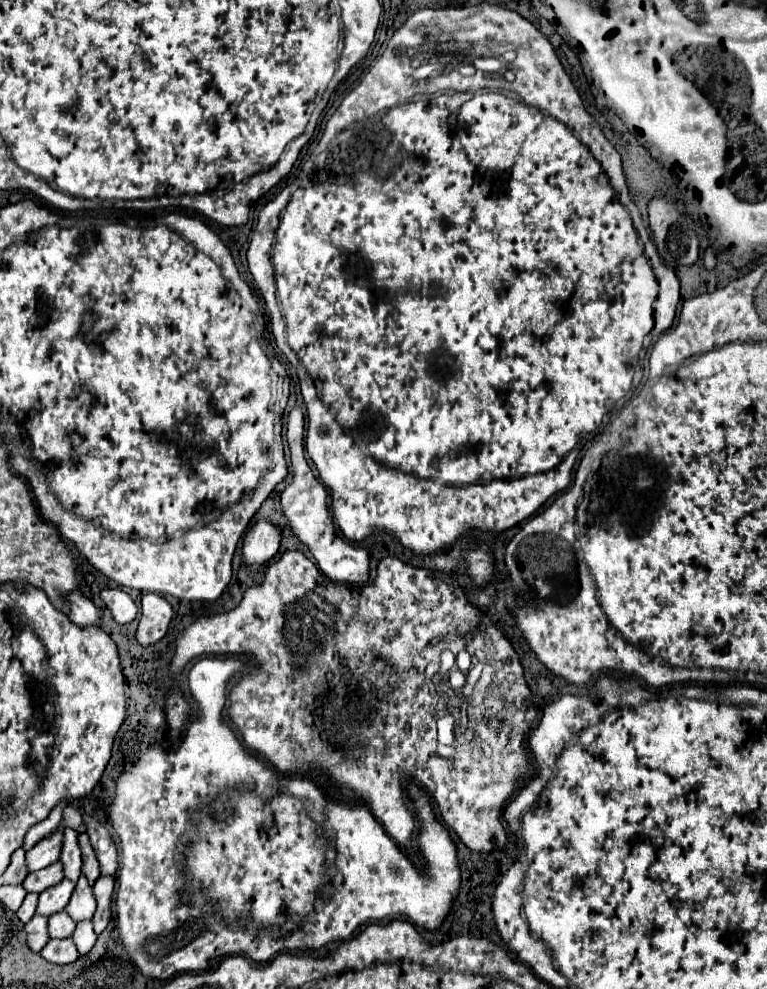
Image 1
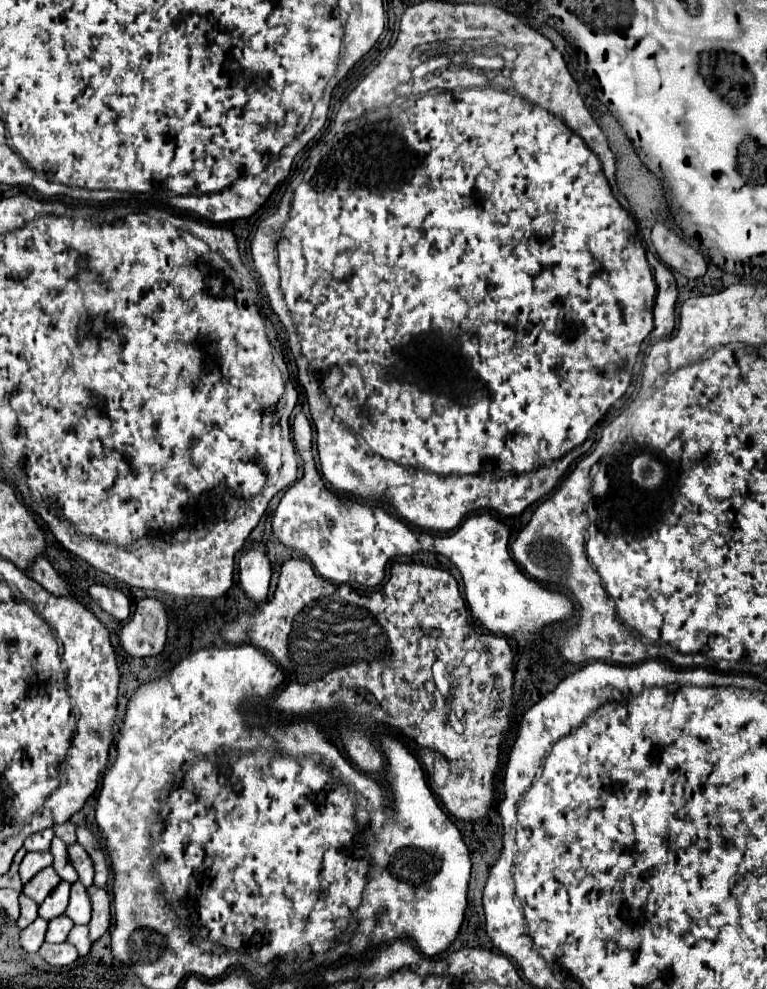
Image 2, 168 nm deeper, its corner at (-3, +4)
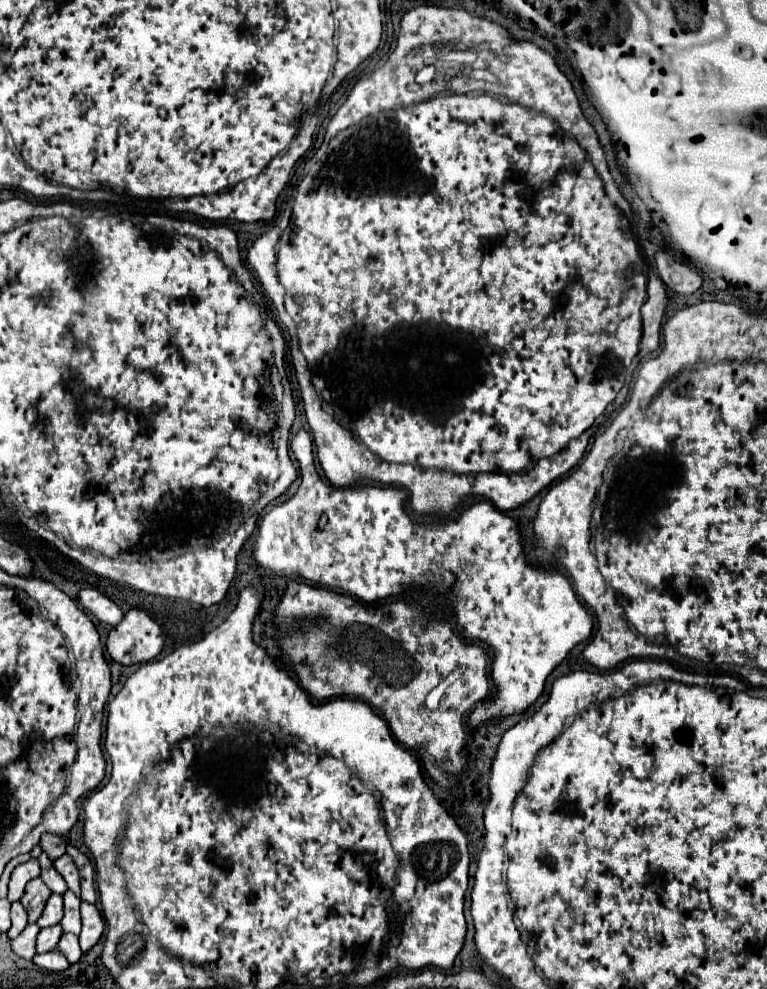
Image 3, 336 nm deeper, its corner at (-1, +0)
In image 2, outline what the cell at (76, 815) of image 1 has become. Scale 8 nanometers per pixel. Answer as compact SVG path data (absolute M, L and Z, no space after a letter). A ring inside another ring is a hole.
M67 821L67 823L63 823L63 825L53 825L53 831L55 831L55 835L57 837L61 837L67 845L73 845L75 843L75 825L71 823L71 821Z

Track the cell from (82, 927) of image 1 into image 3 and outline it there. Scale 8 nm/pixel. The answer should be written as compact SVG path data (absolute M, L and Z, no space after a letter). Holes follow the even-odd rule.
M65 933L57 945L57 949L69 959L69 963L77 963L79 957L83 955L81 947L79 947L79 937L73 933Z

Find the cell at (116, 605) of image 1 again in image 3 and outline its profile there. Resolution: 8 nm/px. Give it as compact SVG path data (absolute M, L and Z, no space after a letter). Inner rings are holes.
M81 589L79 601L83 603L85 609L89 609L103 623L119 625L119 619L123 619L123 611L111 599L107 599L105 595L101 595L95 589Z

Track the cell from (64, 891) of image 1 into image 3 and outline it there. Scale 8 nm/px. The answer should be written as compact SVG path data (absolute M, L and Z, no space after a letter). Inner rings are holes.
M53 893L45 905L43 915L37 919L39 927L51 927L63 919L63 897Z

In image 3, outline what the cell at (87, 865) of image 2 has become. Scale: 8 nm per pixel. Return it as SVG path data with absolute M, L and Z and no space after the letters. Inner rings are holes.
M63 855L63 857L55 859L55 869L63 875L63 879L65 879L67 885L69 885L69 889L71 889L75 895L79 895L79 891L81 891L81 877L79 877L79 869L77 869L77 865L73 863L73 859L71 859L69 855Z

